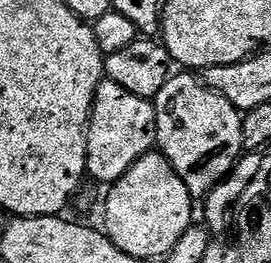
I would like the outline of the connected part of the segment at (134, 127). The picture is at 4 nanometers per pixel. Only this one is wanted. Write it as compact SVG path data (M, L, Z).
M102 79L95 91L93 110L89 112L89 128L85 135L85 171L104 187L111 187L143 155L154 152L157 144L155 107L147 97L131 95L131 91L119 87L119 83Z

